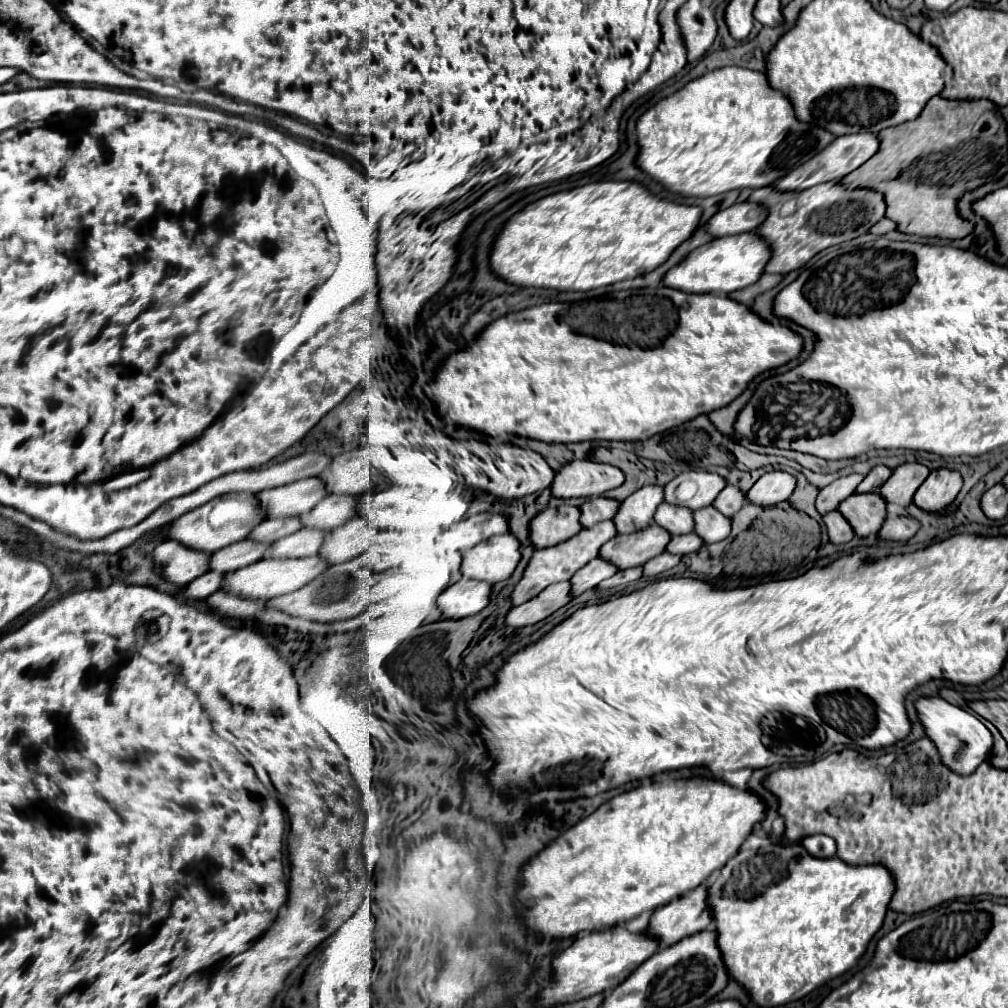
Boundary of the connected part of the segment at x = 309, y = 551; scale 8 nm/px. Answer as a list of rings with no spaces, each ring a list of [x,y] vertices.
[[[301,529],[289,537],[283,537],[271,545],[265,557],[307,557],[319,551],[323,545],[323,537],[329,531],[325,529]]]

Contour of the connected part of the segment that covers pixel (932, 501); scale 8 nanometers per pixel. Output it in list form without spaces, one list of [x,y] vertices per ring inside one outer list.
[[[935,469],[917,489],[913,501],[925,511],[943,511],[963,487],[963,477],[955,469]]]

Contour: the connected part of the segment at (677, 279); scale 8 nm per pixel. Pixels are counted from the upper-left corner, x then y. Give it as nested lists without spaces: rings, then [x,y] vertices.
[[[741,233],[731,237],[719,237],[709,245],[693,251],[683,263],[673,267],[665,277],[663,285],[675,287],[685,293],[723,293],[729,295],[733,291],[745,289],[761,279],[765,273],[767,261],[771,261],[771,245],[763,241],[757,233]]]

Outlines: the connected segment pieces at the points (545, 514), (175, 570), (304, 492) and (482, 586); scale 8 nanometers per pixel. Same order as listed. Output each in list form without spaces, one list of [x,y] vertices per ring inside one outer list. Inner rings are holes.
[[[561,505],[557,509],[545,509],[531,521],[531,541],[537,549],[557,545],[579,533],[579,507]]]
[[[163,541],[155,547],[153,559],[159,567],[159,573],[167,581],[175,585],[187,585],[209,571],[211,553],[195,551],[179,541]]]
[[[309,477],[307,481],[265,489],[257,495],[257,499],[263,503],[267,517],[273,519],[307,513],[307,509],[313,509],[327,495],[329,493],[323,489],[323,481],[319,481],[319,477]]]
[[[461,579],[437,599],[443,617],[463,619],[481,613],[491,603],[491,585],[475,579]]]

